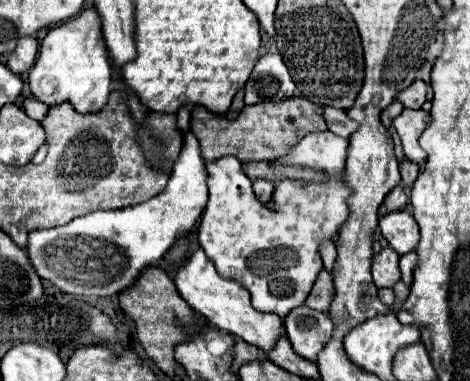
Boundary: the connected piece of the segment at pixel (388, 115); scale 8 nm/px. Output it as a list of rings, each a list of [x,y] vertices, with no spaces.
[[[394,100],[384,112],[382,112],[382,124],[386,126],[386,128],[390,128],[390,124],[392,124],[392,120],[398,116],[398,112],[402,112],[402,104],[398,102],[398,100]]]

